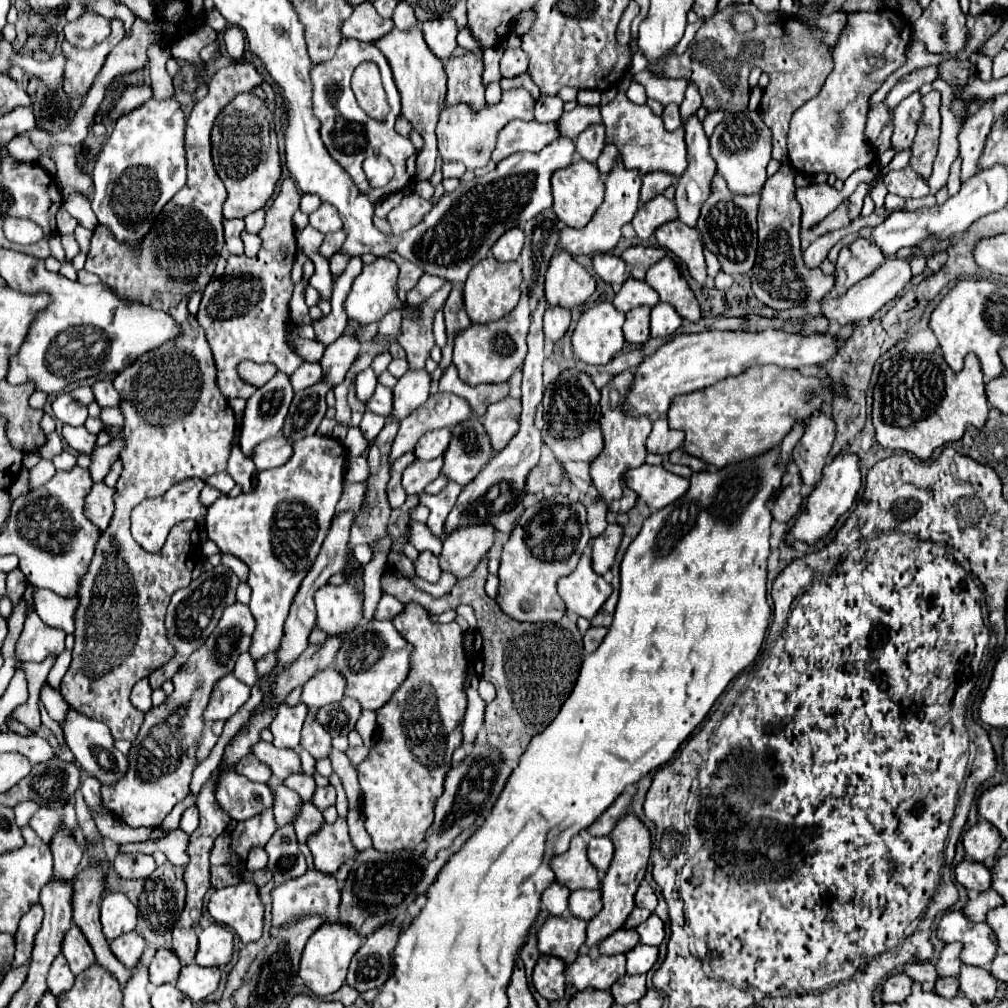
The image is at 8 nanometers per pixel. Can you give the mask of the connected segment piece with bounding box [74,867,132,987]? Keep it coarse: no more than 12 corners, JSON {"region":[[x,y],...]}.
{"region":[[92,867],[74,883],[74,923],[96,963],[124,987],[130,969],[118,963],[102,935],[104,875]]}

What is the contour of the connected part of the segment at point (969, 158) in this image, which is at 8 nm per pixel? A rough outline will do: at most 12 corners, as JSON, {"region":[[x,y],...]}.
{"region":[[994,99],[972,113],[960,133],[962,181],[978,157],[994,123]]}

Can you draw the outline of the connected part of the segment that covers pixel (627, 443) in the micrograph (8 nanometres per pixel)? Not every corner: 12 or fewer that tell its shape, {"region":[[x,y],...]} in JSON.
{"region":[[632,371],[602,393],[604,449],[590,479],[612,513],[626,513],[636,493],[624,473],[644,463],[652,431],[646,417],[622,413]]}

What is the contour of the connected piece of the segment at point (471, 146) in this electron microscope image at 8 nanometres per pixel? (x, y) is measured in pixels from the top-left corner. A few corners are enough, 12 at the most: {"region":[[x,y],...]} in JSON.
{"region":[[526,89],[474,111],[444,107],[436,125],[444,161],[484,167],[498,131],[534,119]]}

